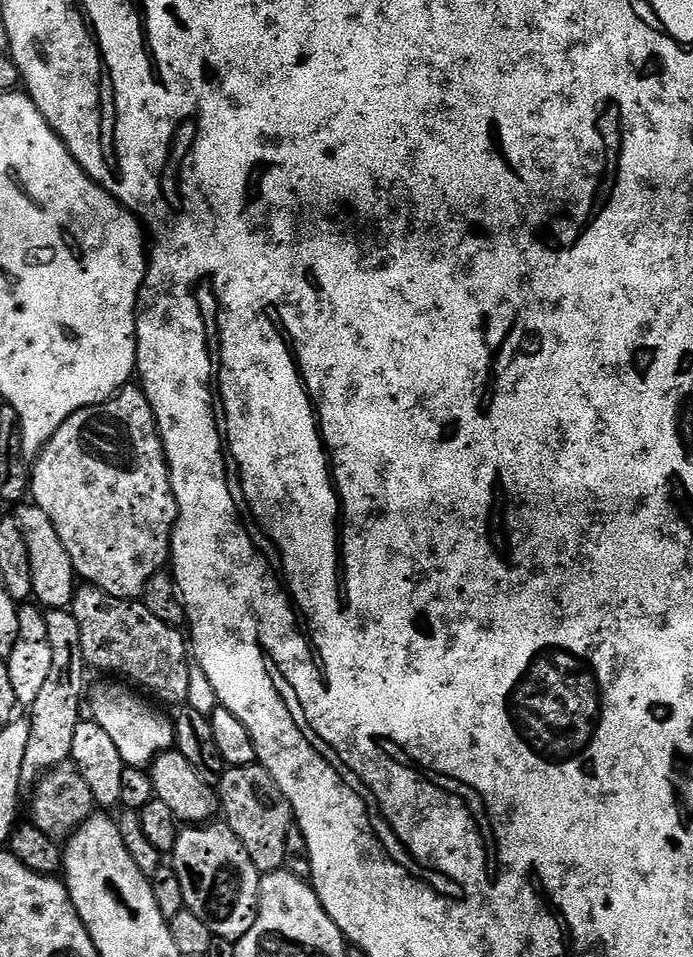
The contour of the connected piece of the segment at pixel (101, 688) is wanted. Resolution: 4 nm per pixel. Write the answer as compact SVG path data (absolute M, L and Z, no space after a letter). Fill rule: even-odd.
M124 682L108 683L112 684L96 684L93 688L91 685L91 719L95 720L98 726L102 726L102 730L106 730L106 734L110 734L114 746L118 746L118 754L122 754L124 765L130 768L147 769L163 752L169 751L175 745L175 723L169 717L167 720L159 712L161 709L155 703L145 699L135 687Z

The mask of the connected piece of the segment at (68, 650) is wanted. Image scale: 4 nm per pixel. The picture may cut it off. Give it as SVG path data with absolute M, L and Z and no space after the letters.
M49 608L44 612L46 618L46 635L50 638L50 674L42 686L38 698L30 706L30 743L26 746L26 758L22 758L21 789L31 790L52 768L60 764L69 763L72 759L72 747L74 746L74 730L82 723L80 716L80 703L86 700L86 684L84 688L84 672L86 665L82 654L82 633L78 630L78 622L66 608Z

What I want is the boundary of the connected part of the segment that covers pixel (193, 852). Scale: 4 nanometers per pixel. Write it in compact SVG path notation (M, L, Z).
M209 822L199 826L184 826L177 831L174 850L170 853L170 866L178 874L178 882L182 882L182 898L184 907L189 912L198 914L206 926L210 926L213 936L221 936L230 941L243 938L254 926L256 914L260 911L260 877L261 873L250 862L250 854L246 854L246 846L223 822Z

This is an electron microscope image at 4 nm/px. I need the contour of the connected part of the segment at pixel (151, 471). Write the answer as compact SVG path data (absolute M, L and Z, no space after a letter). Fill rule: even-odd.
M129 382L105 404L70 414L35 457L30 471L31 499L46 510L46 518L54 522L54 530L58 530L58 538L62 538L66 554L70 554L77 577L114 598L143 597L146 582L169 563L172 531L178 518L178 502L170 482L164 443L144 389Z

